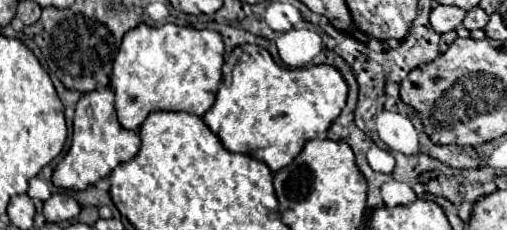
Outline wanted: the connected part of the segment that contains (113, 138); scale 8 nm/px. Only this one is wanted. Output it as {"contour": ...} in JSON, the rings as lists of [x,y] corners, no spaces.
{"contour":[[[111,86],[97,88],[79,98],[75,106],[73,120],[73,140],[65,158],[57,164],[53,172],[53,184],[65,190],[85,190],[97,180],[105,178],[115,166],[131,160],[139,152],[141,140],[135,130],[127,130],[119,124],[113,108],[113,90]]]}

